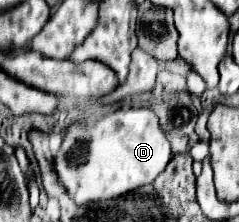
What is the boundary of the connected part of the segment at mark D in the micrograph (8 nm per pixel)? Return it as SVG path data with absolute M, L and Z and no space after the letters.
M122 107L114 113L104 115L96 123L84 123L84 121L74 121L72 125L66 127L62 145L58 149L58 155L54 159L54 169L58 173L58 181L66 187L70 197L78 203L92 203L92 201L106 201L114 199L118 195L124 195L128 191L134 191L142 185L152 183L166 167L166 163L172 159L172 149L164 133L160 131L158 119L152 109L148 107Z

